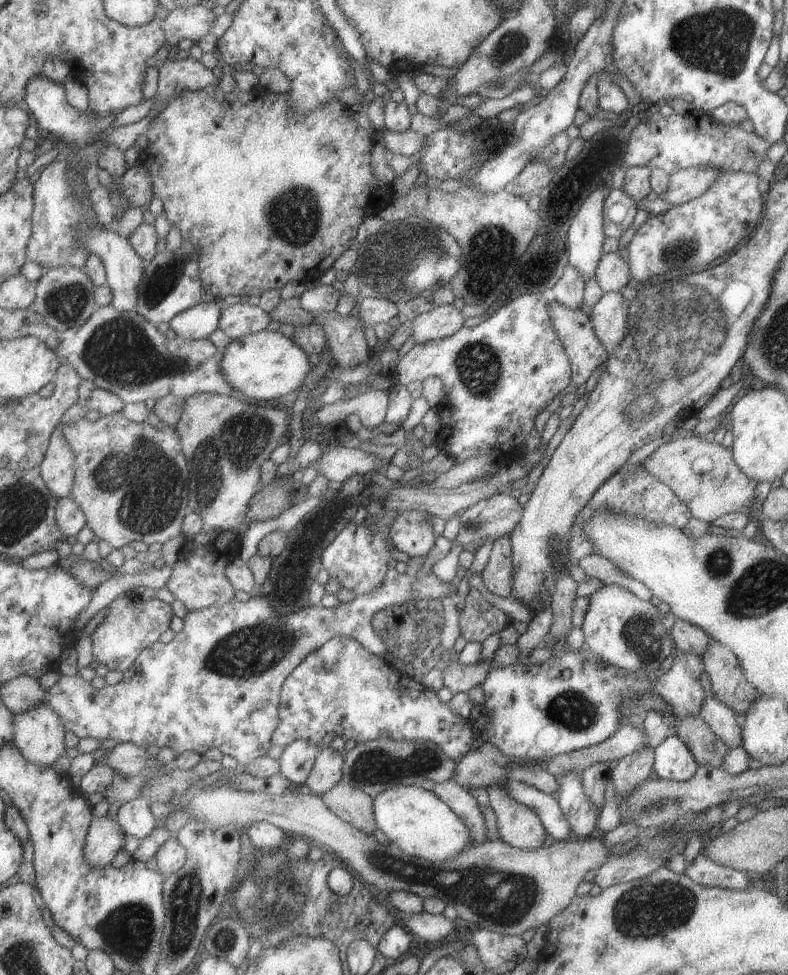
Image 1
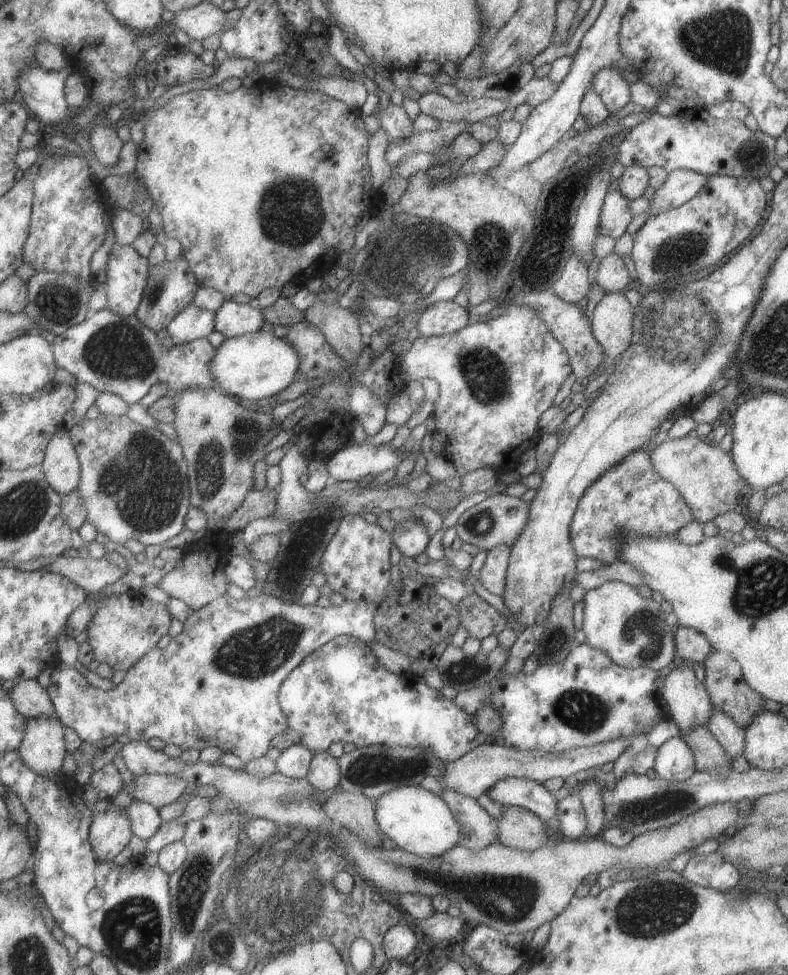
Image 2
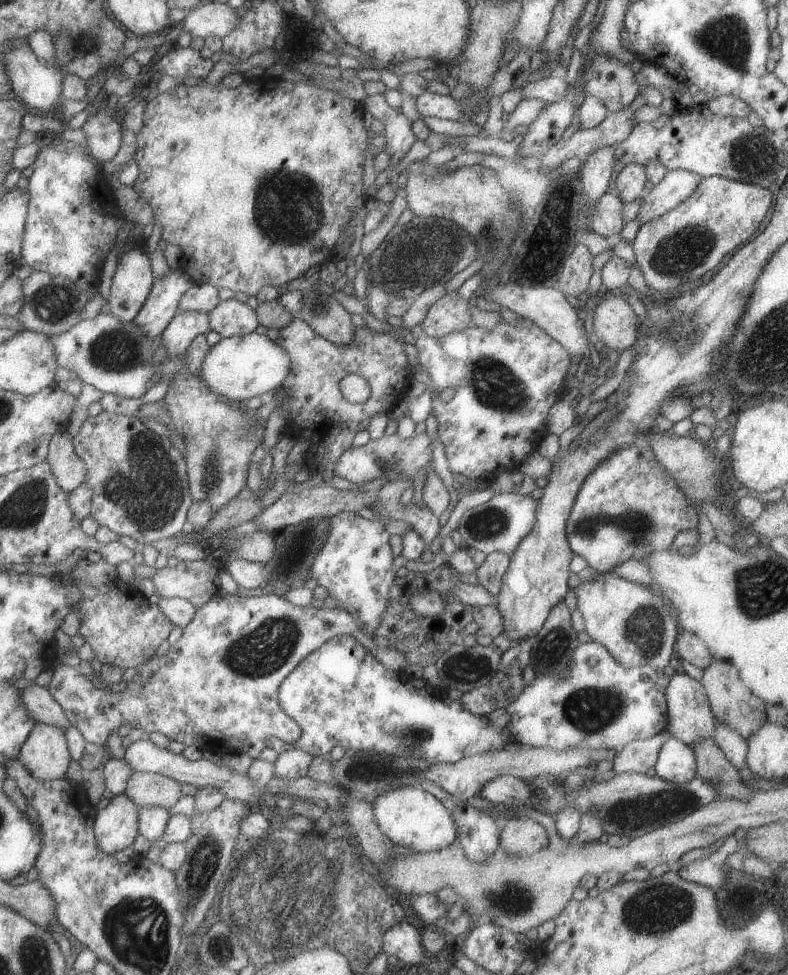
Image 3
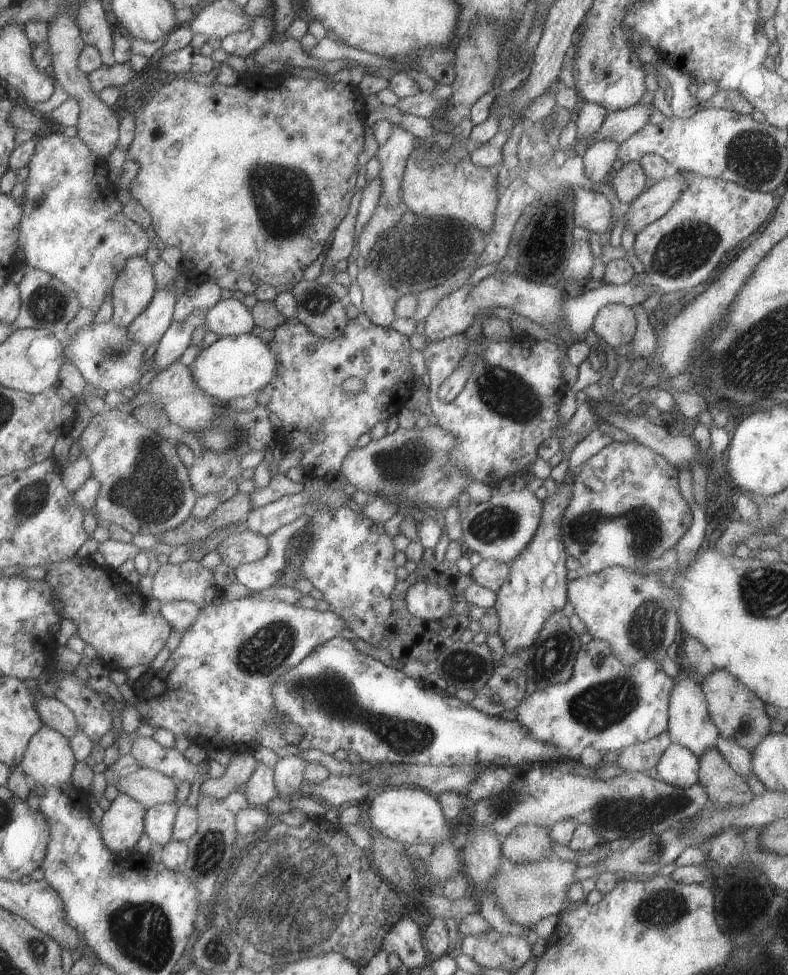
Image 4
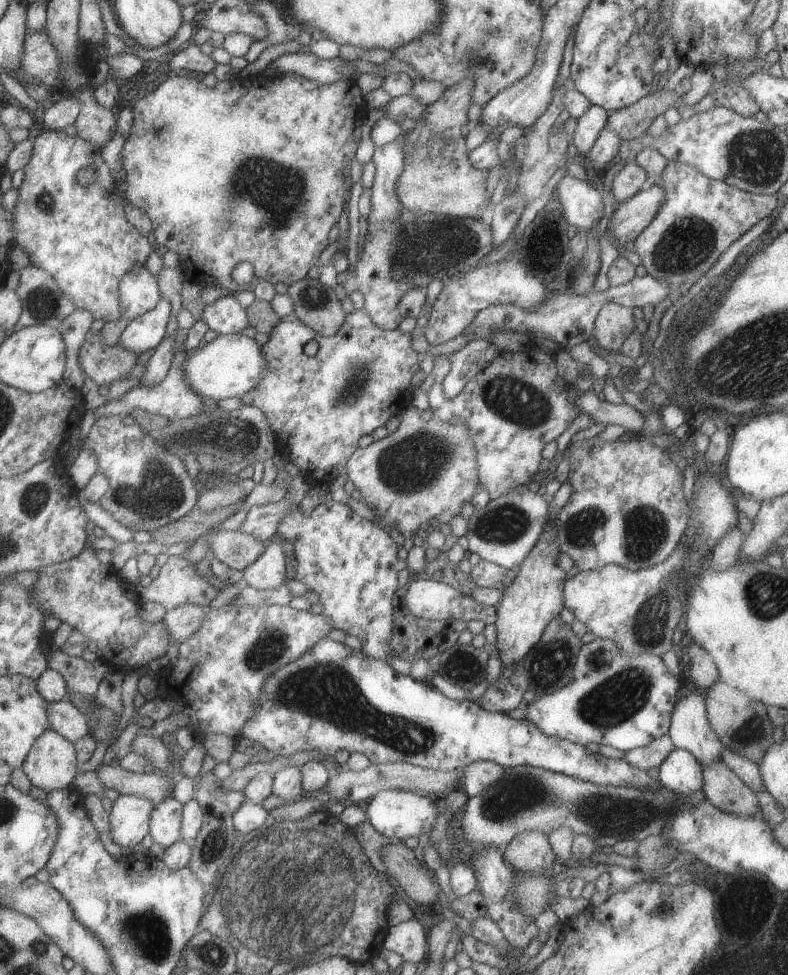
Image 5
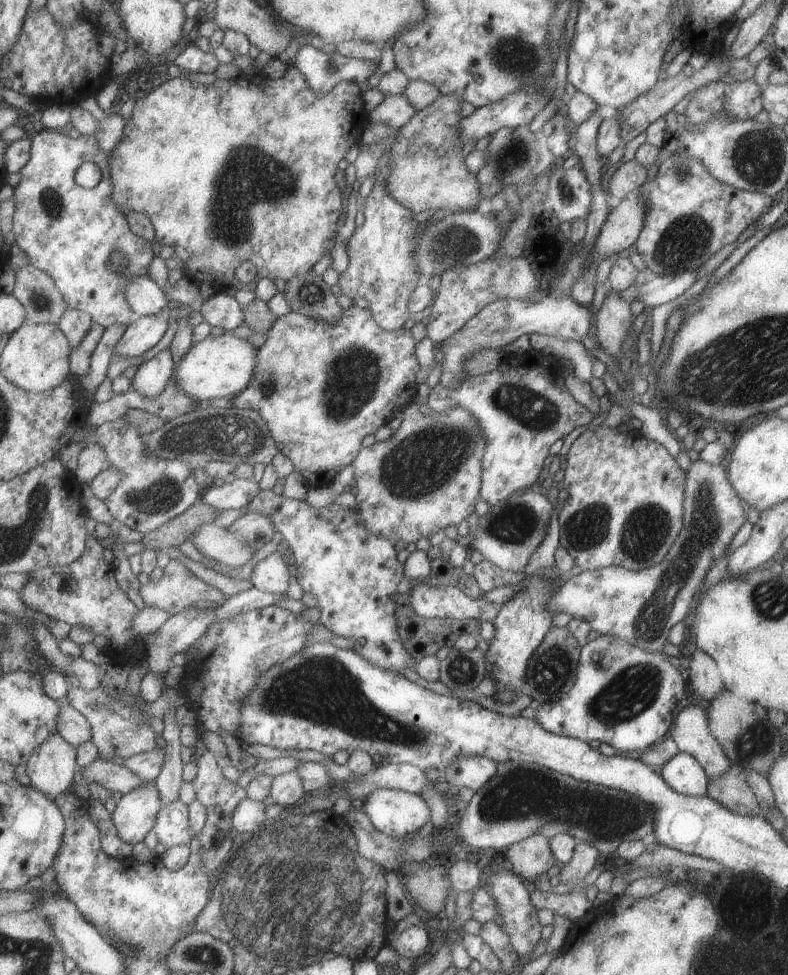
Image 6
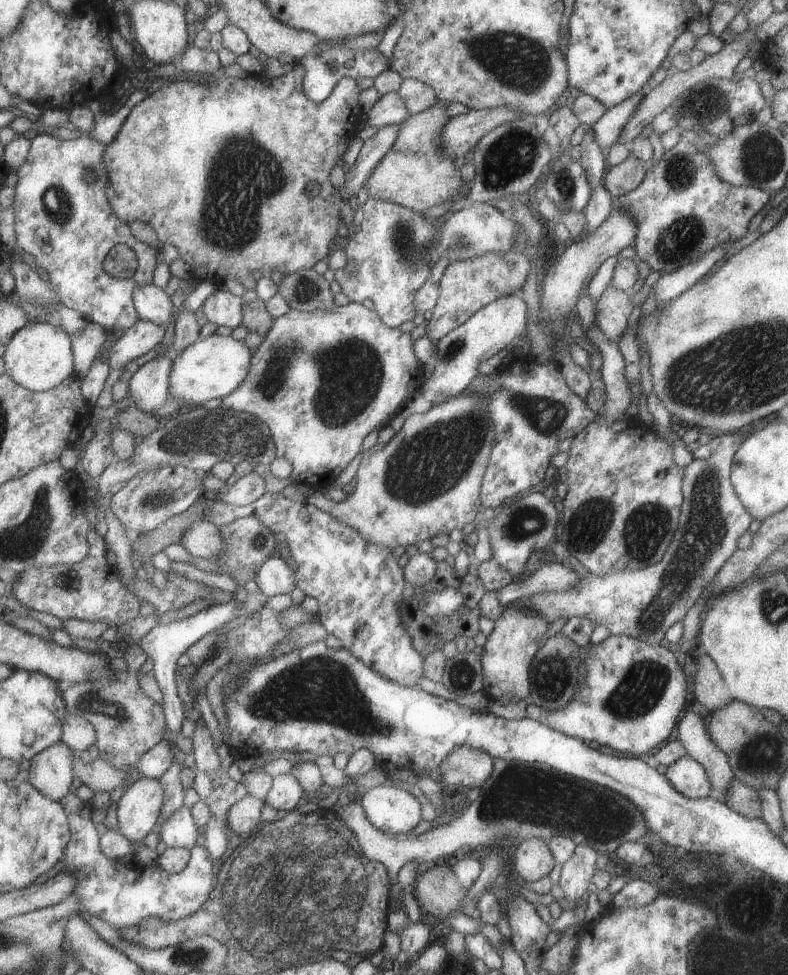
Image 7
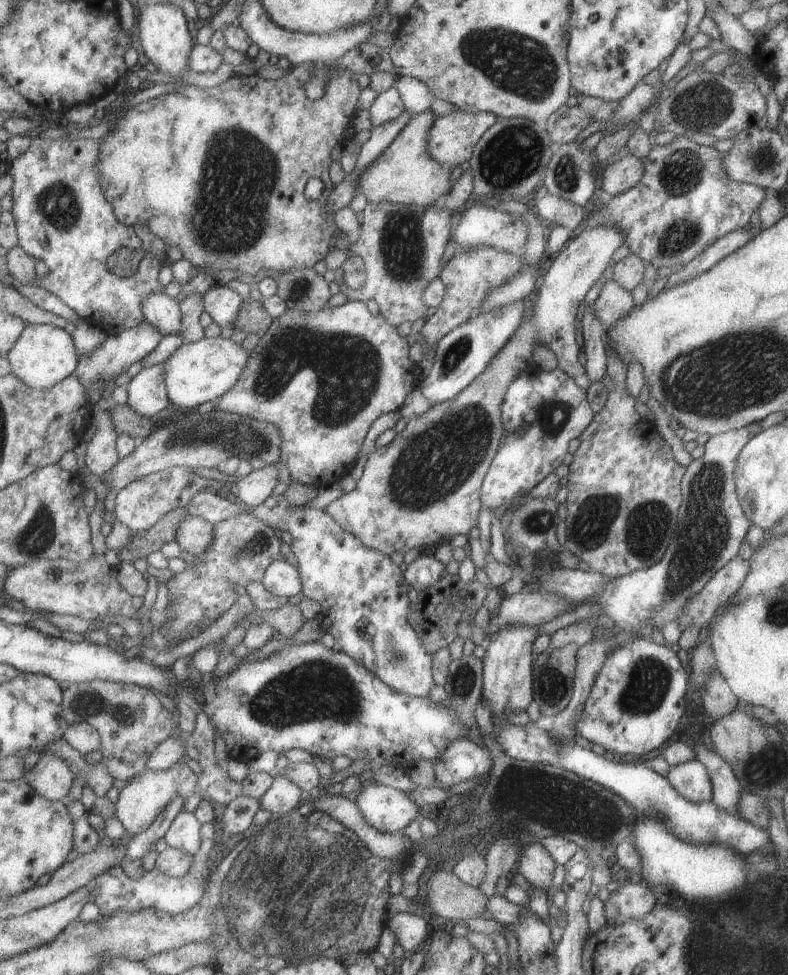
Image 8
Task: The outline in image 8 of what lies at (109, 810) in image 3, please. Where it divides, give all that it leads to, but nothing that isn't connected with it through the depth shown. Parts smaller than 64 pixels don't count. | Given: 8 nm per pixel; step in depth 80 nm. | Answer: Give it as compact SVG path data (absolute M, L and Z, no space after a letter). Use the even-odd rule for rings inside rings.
M183 761L176 762L171 768L154 771L147 769L137 775L122 788L119 799L116 802L118 808L118 818L123 824L126 832L131 836L144 833L156 818L168 806L173 803L173 799L181 795L185 800L197 789L198 777L191 771L191 766Z

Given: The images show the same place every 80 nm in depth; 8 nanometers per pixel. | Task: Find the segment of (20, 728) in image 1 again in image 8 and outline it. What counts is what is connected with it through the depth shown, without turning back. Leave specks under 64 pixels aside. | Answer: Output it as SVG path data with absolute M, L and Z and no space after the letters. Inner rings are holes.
M47 752L24 777L40 795L52 801L65 801L76 780L75 772L65 759Z

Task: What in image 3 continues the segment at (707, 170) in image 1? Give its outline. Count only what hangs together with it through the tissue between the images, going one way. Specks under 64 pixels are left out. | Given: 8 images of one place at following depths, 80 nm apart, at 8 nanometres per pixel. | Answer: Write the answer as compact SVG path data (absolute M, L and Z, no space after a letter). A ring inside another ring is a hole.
M671 169L640 199L636 219L640 224L655 220L675 208L696 187L700 176L683 169Z

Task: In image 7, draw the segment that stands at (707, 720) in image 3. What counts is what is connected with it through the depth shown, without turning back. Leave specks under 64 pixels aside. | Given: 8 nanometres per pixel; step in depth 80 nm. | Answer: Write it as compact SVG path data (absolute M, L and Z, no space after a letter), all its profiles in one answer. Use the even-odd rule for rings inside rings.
M687 712L676 724L677 740L686 748L687 756L705 769L713 797L723 802L734 774L728 758L708 738L708 732L697 714Z

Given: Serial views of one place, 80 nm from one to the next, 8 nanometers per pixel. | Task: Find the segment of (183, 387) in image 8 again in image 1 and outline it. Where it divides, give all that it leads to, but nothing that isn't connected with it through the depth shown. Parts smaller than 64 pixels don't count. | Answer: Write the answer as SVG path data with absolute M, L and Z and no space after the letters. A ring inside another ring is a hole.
M265 329L231 340L223 350L219 370L230 388L241 392L241 396L266 401L292 393L311 374L308 358L291 339L277 331Z

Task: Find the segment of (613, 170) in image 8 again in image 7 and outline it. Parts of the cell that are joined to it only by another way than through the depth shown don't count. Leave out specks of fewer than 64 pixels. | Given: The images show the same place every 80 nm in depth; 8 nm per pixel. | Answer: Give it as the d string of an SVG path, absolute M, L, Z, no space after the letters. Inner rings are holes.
M629 154L622 162L608 168L603 175L603 186L613 198L619 198L639 186L645 167L646 164Z

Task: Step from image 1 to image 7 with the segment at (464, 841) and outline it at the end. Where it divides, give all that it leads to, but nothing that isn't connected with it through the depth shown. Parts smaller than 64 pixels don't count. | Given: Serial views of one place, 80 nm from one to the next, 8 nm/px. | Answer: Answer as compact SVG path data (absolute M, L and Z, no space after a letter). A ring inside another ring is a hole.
M377 785L362 793L359 804L367 820L381 832L409 833L421 820L419 802L405 789Z

